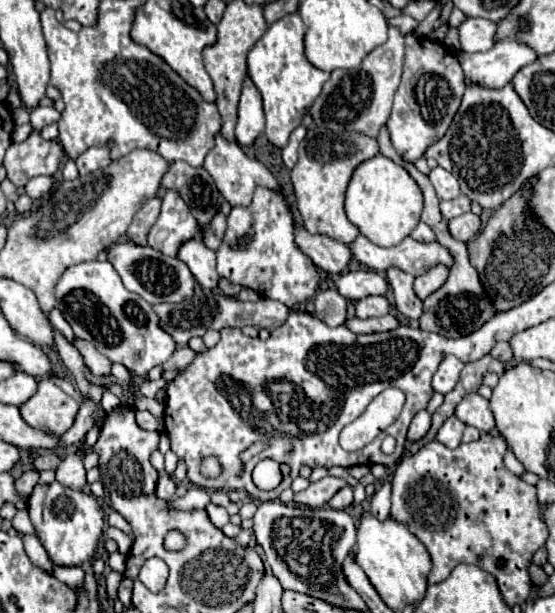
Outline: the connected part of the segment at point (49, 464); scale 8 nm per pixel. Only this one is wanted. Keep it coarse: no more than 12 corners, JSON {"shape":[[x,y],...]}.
{"shape":[[50,454],[34,460],[38,472],[56,470],[62,458]]}

